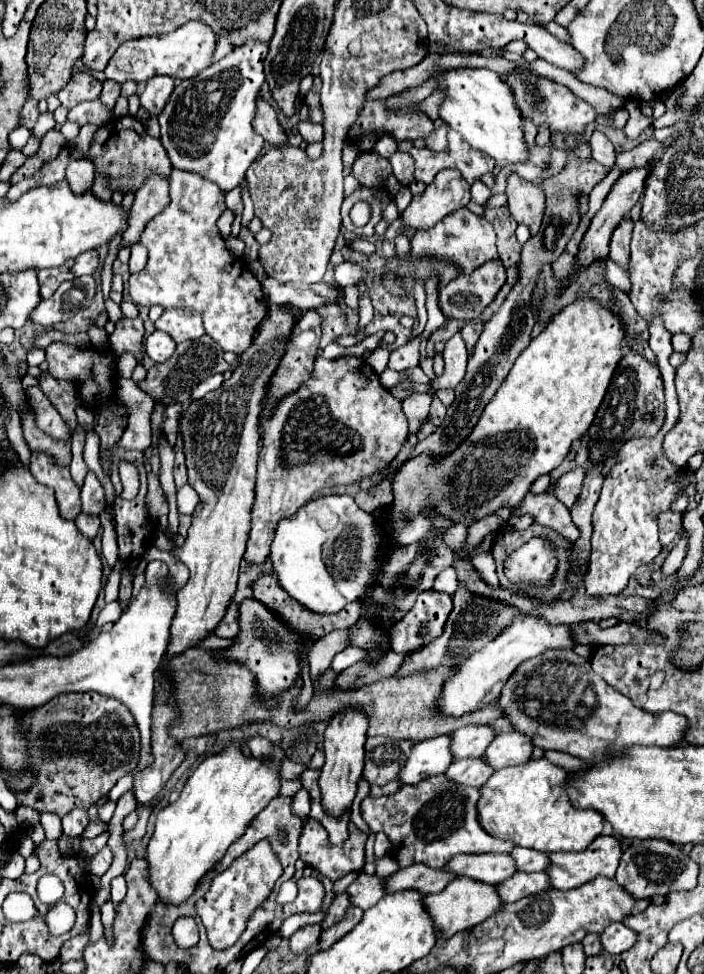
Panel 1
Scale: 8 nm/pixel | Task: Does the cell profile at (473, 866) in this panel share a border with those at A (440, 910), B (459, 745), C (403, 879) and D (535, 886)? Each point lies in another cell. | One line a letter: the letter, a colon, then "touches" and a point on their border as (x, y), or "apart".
A: touches (476, 880)
B: apart
C: touches (450, 872)
D: touches (507, 879)

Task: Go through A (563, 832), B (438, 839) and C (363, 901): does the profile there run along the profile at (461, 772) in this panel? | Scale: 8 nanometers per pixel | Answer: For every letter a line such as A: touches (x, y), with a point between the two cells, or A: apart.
A: touches (486, 780)
B: touches (459, 783)
C: apart

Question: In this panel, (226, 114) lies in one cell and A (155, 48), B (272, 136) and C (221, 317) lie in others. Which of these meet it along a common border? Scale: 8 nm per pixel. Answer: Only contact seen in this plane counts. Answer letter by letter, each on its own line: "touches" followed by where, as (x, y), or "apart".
A: touches (198, 73)
B: touches (252, 123)
C: touches (201, 176)

